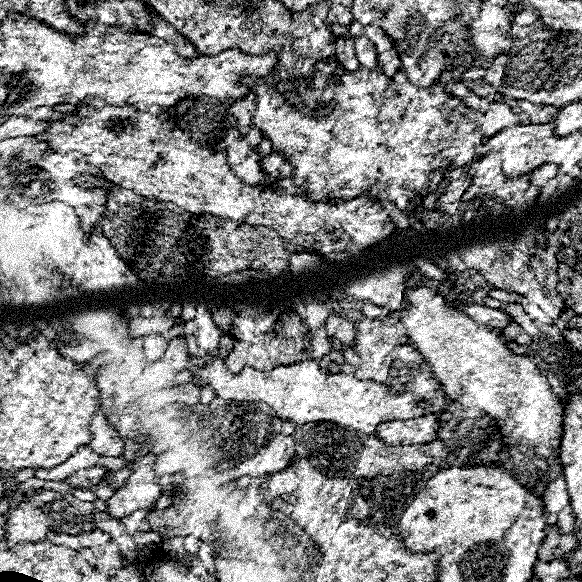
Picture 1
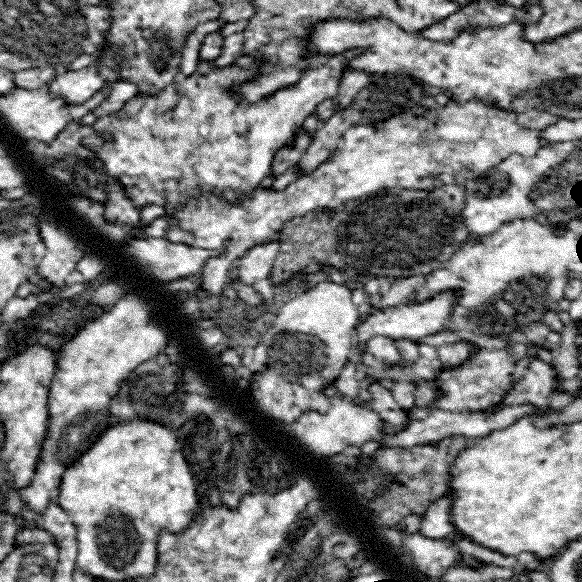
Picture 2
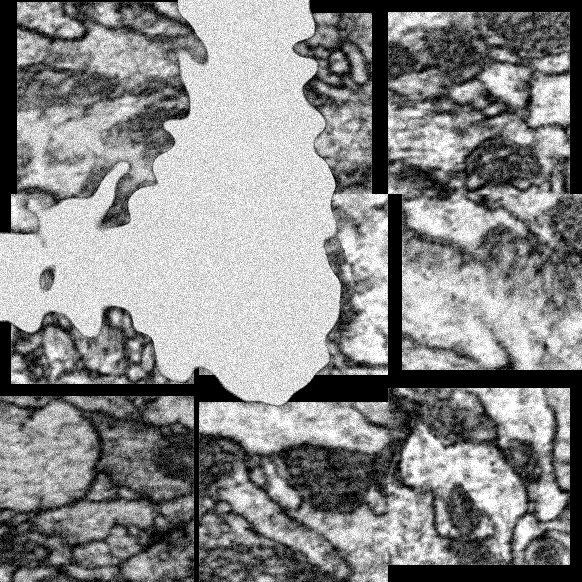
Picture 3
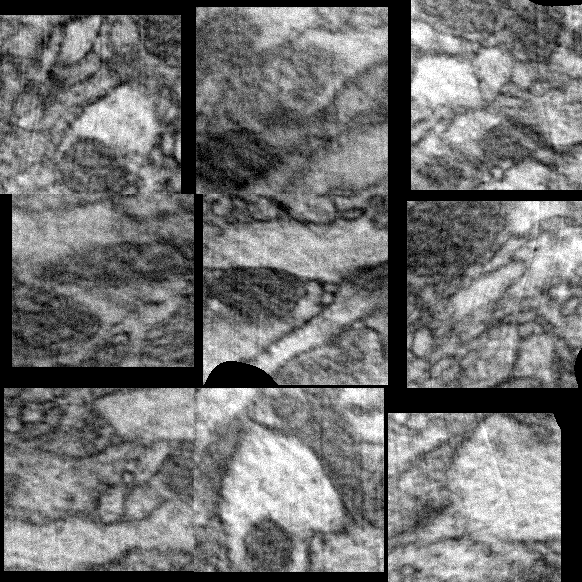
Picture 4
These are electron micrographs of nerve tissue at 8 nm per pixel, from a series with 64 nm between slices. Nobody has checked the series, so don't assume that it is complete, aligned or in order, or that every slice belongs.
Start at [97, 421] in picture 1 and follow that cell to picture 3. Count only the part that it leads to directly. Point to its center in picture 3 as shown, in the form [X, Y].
[102, 490]

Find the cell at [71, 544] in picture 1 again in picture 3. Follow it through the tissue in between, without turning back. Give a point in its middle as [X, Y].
[26, 577]

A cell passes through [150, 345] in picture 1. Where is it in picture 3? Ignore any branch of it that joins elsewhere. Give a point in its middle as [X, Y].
[149, 355]

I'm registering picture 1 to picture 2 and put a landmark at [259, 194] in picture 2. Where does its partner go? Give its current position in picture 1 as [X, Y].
[311, 197]

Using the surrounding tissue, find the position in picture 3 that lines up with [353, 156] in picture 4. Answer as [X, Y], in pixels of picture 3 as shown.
[454, 321]

